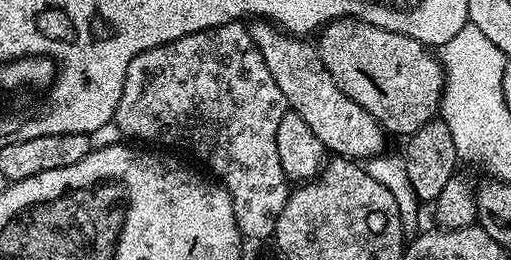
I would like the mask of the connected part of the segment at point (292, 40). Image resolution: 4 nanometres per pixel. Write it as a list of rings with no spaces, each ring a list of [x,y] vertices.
[[[265,20],[251,21],[248,29],[256,48],[260,48],[260,56],[264,56],[264,64],[268,64],[268,72],[272,72],[272,80],[276,80],[280,92],[284,92],[287,107],[316,132],[316,140],[320,140],[331,155],[369,160],[387,149],[388,135],[381,124],[332,80],[328,68],[324,68],[324,60],[320,60],[317,49],[311,43],[309,46],[305,37],[291,36]]]

